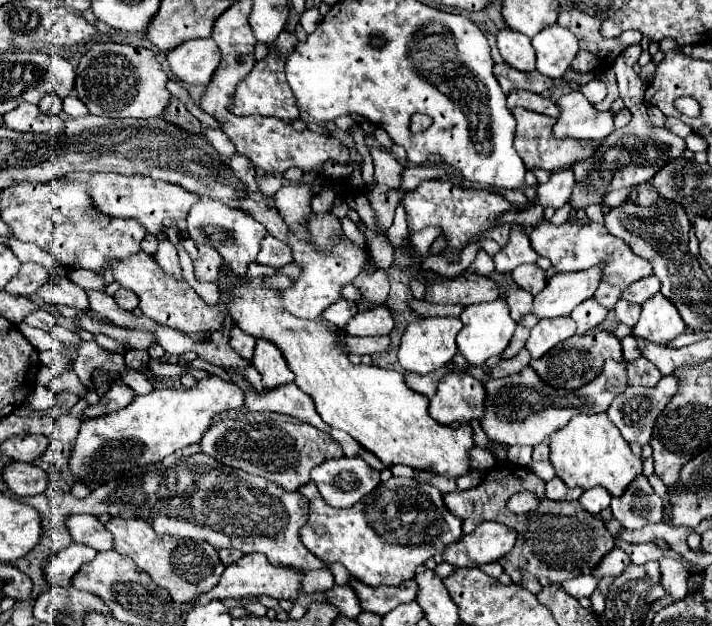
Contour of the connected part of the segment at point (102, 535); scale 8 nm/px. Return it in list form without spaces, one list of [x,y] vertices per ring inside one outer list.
[[[69,515],[65,519],[65,527],[75,543],[83,543],[95,551],[113,549],[113,535],[93,515]]]

